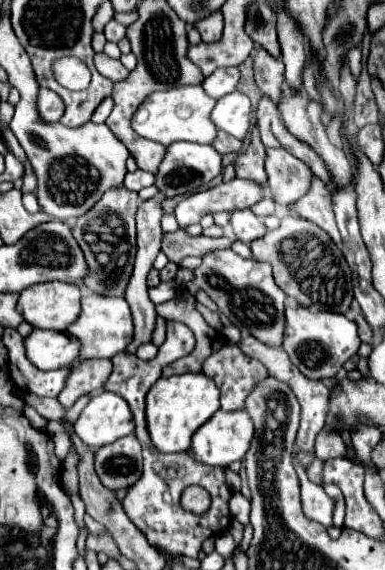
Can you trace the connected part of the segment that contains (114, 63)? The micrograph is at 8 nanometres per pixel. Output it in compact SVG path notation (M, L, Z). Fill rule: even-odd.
M100 53L94 57L94 63L96 63L98 73L108 77L110 81L122 81L124 77L128 77L128 69L118 59L110 59L108 55Z

